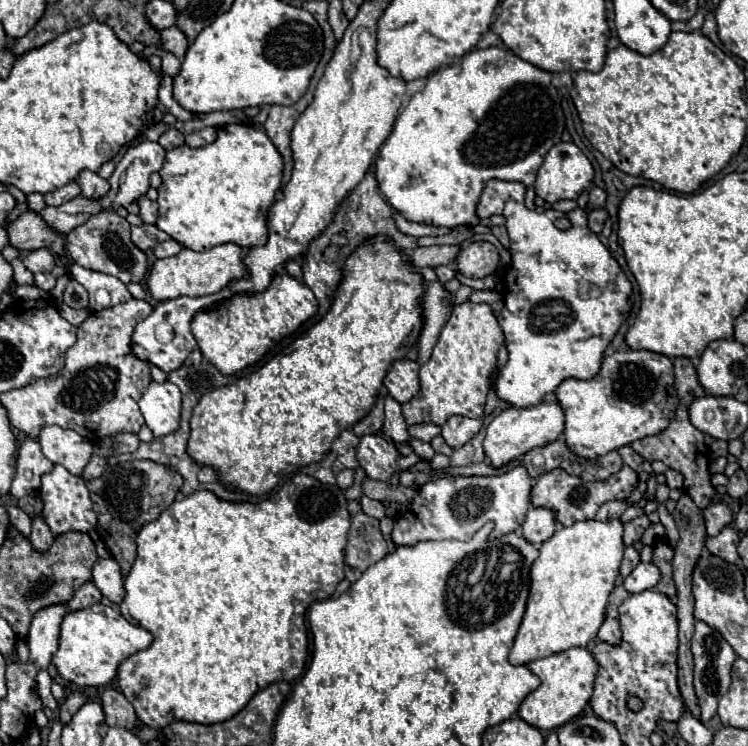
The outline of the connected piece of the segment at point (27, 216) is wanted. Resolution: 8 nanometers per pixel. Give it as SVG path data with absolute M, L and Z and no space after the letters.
M24 212L18 220L6 226L6 232L8 232L8 244L20 252L49 248L58 256L66 255L63 236L51 228L46 228L42 218L34 212Z

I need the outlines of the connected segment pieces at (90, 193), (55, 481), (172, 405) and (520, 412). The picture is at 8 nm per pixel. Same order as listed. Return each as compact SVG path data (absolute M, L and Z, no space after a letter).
M82 170L82 172L78 174L76 184L80 186L80 194L86 196L86 198L90 198L90 200L102 198L102 196L106 196L106 192L110 190L108 180L100 178L96 172L90 172L90 170Z
M56 464L52 472L42 476L42 486L40 486L40 498L44 500L44 510L42 516L46 524L50 526L52 534L62 534L68 530L80 530L80 532L90 532L96 526L96 514L92 510L92 500L90 492L80 476L70 474L64 466Z
M150 382L148 390L140 398L140 412L146 426L156 438L172 434L180 422L180 390L178 386L164 382Z
M542 402L538 406L530 408L514 408L510 406L508 410L500 412L486 428L486 438L484 438L484 452L486 458L490 460L492 468L502 468L508 462L524 456L532 448L546 446L554 440L560 440L564 430L564 412L558 402Z

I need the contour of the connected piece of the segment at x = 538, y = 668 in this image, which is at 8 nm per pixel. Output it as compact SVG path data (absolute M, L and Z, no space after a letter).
M570 648L566 652L526 664L540 678L540 686L530 692L518 708L518 716L538 730L554 730L578 716L592 696L596 662L588 648Z

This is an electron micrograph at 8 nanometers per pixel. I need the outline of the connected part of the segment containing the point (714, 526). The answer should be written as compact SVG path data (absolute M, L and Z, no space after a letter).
M710 504L702 514L704 514L708 536L716 536L724 526L728 526L732 522L730 508L728 506L724 508L722 504Z

